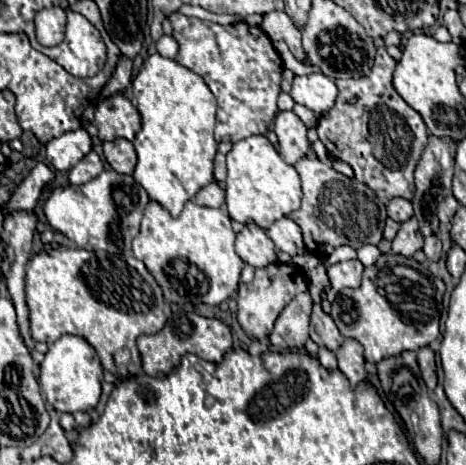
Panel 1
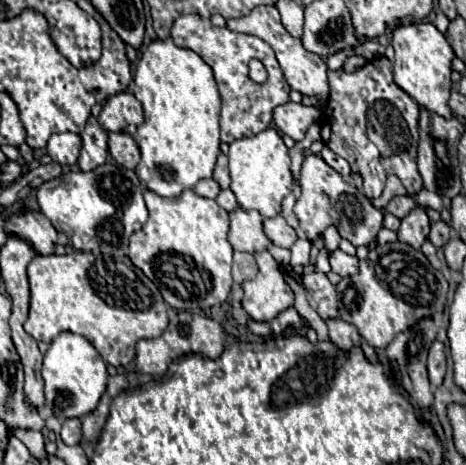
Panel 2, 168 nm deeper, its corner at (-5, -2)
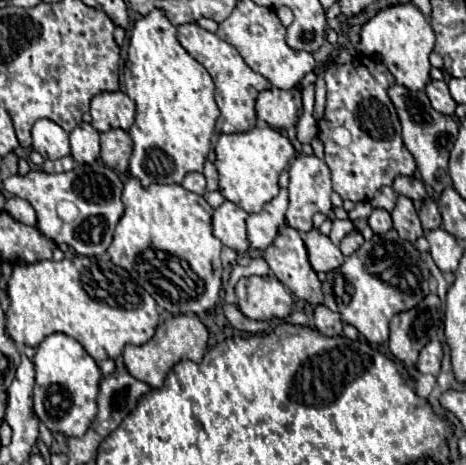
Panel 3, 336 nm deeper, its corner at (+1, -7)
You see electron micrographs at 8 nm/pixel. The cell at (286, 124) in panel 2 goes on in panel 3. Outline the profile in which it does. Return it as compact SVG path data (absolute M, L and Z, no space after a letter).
M266 90L260 92L256 98L256 112L258 120L266 122L276 130L288 130L298 124L302 116L302 100L298 90Z

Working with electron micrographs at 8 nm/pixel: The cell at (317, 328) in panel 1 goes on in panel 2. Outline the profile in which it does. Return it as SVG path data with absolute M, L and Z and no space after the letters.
M308 261L308 263L304 265L302 283L304 283L306 299L308 299L310 307L312 307L322 319L338 317L338 309L336 309L336 289L334 289L334 285L330 283L330 279L318 269L316 263Z

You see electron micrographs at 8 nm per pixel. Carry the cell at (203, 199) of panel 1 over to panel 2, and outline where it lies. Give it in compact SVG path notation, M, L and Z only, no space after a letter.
M200 179L200 183L196 183L194 191L200 195L200 197L208 197L208 199L216 199L218 193L220 193L220 187L214 179Z

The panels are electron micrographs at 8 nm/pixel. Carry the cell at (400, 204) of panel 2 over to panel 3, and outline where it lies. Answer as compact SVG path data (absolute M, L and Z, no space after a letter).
M386 186L374 194L370 204L372 204L372 208L384 208L384 210L392 212L396 206L396 200L398 200L398 192L392 186Z

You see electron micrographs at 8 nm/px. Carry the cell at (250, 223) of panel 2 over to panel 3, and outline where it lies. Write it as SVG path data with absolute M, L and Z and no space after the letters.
M228 200L220 208L216 208L212 216L214 236L236 254L244 254L250 250L250 242L246 236L246 218L248 214Z

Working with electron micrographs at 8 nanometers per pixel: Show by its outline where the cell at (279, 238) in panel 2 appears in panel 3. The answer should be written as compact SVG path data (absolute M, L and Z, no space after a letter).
M282 188L280 194L266 204L266 208L258 216L248 216L248 240L254 250L266 250L274 244L280 228L286 224L284 212L288 208L288 190Z

